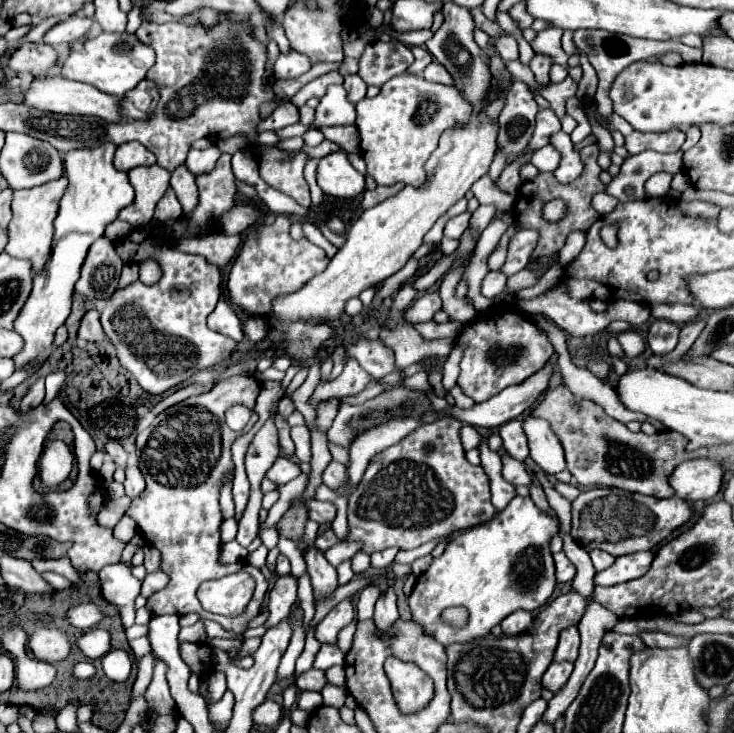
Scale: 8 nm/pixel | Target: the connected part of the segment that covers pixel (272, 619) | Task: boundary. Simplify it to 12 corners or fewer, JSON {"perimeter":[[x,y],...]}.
{"perimeter":[[298,577],[276,579],[270,597],[266,627],[288,617],[298,599]]}

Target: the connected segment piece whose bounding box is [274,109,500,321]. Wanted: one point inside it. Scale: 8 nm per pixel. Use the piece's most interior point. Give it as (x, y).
(385, 236)

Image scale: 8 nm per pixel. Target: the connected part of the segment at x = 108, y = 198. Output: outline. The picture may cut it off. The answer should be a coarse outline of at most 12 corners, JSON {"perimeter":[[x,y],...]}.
{"perimeter":[[116,145],[64,155],[52,251],[14,321],[16,369],[50,355],[88,247],[134,203]]}

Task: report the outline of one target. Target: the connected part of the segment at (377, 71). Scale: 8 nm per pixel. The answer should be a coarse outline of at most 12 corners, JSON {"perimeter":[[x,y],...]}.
{"perimeter":[[372,41],[360,57],[358,75],[382,87],[414,61],[408,45]]}

